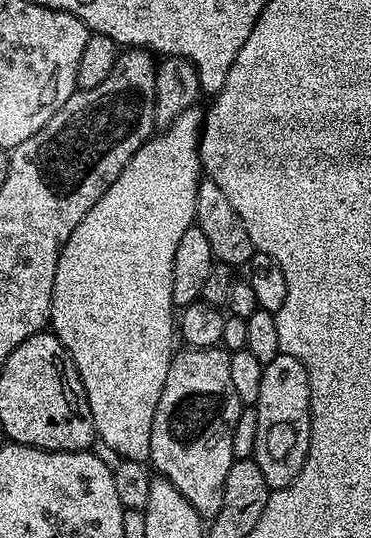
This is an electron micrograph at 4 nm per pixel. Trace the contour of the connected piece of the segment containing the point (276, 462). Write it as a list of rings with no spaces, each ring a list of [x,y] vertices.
[[[279,360],[265,363],[256,409],[258,415],[256,416],[256,448],[252,455],[253,460],[260,468],[260,472],[264,472],[264,480],[271,488],[286,486],[300,472],[308,456],[310,443],[310,381],[305,372],[300,372],[297,362]]]

